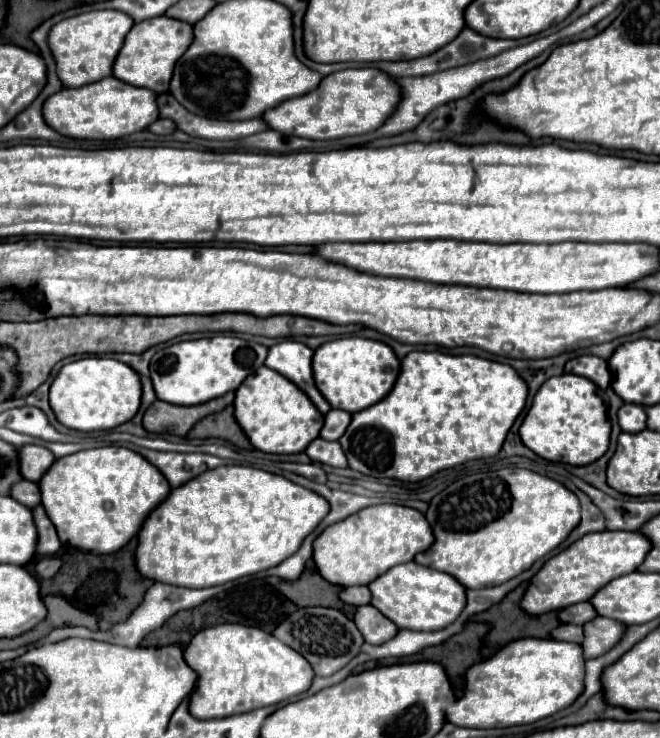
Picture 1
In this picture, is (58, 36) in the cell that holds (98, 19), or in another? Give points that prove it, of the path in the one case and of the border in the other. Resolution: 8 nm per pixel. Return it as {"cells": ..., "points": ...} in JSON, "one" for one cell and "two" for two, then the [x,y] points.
{"cells":"one","points":[[81,19],[63,28]]}

